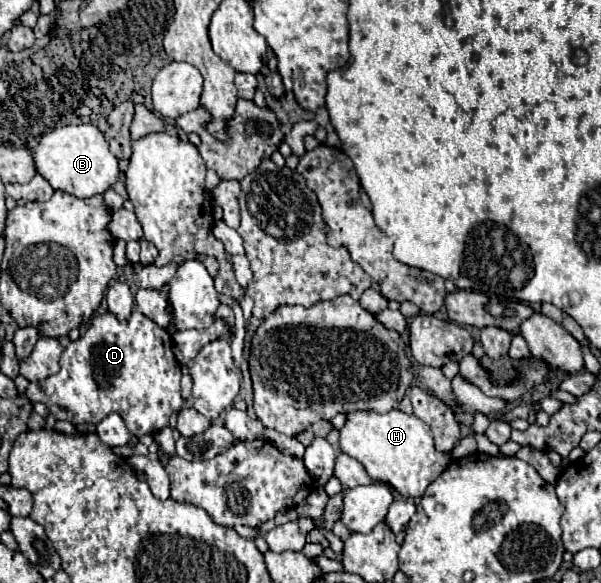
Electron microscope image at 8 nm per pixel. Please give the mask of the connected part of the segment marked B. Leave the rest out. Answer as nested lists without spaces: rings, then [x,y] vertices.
[[[92,124],[60,126],[44,134],[38,146],[32,150],[36,172],[44,176],[54,190],[68,192],[76,198],[90,198],[104,192],[118,180],[118,160],[108,150],[104,134]]]

